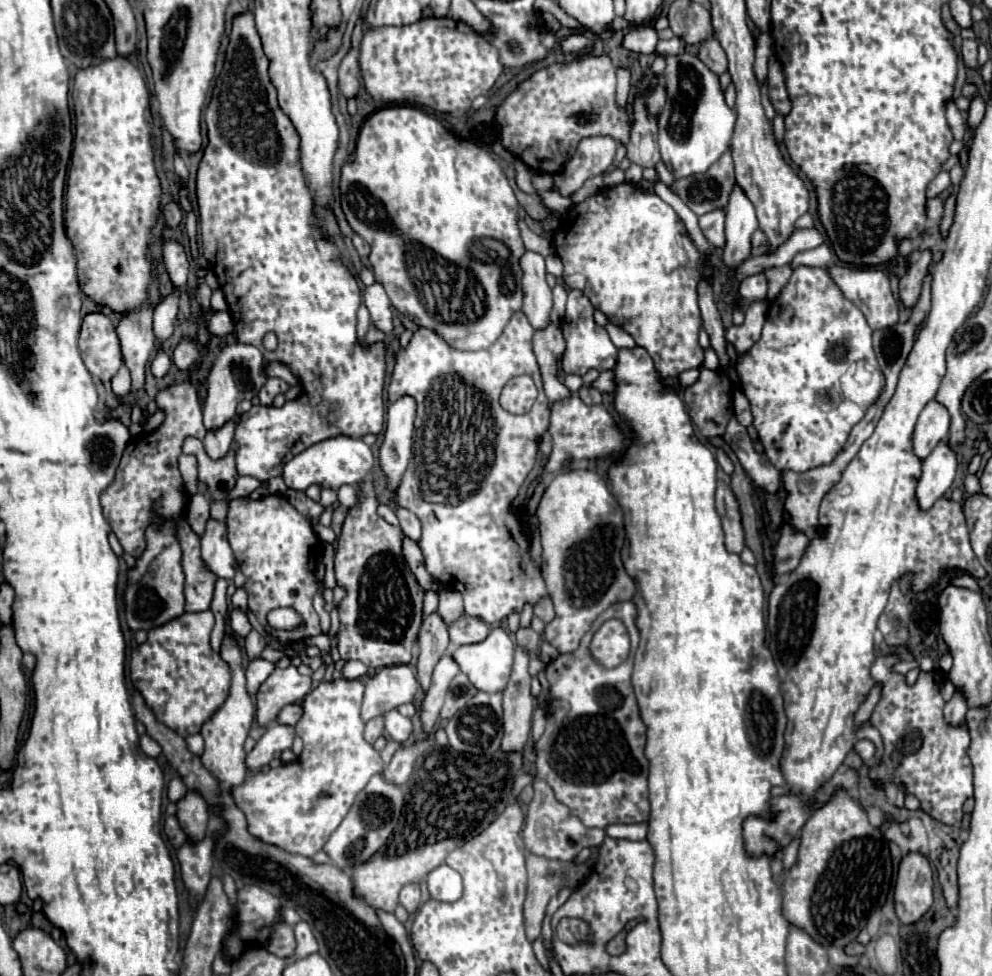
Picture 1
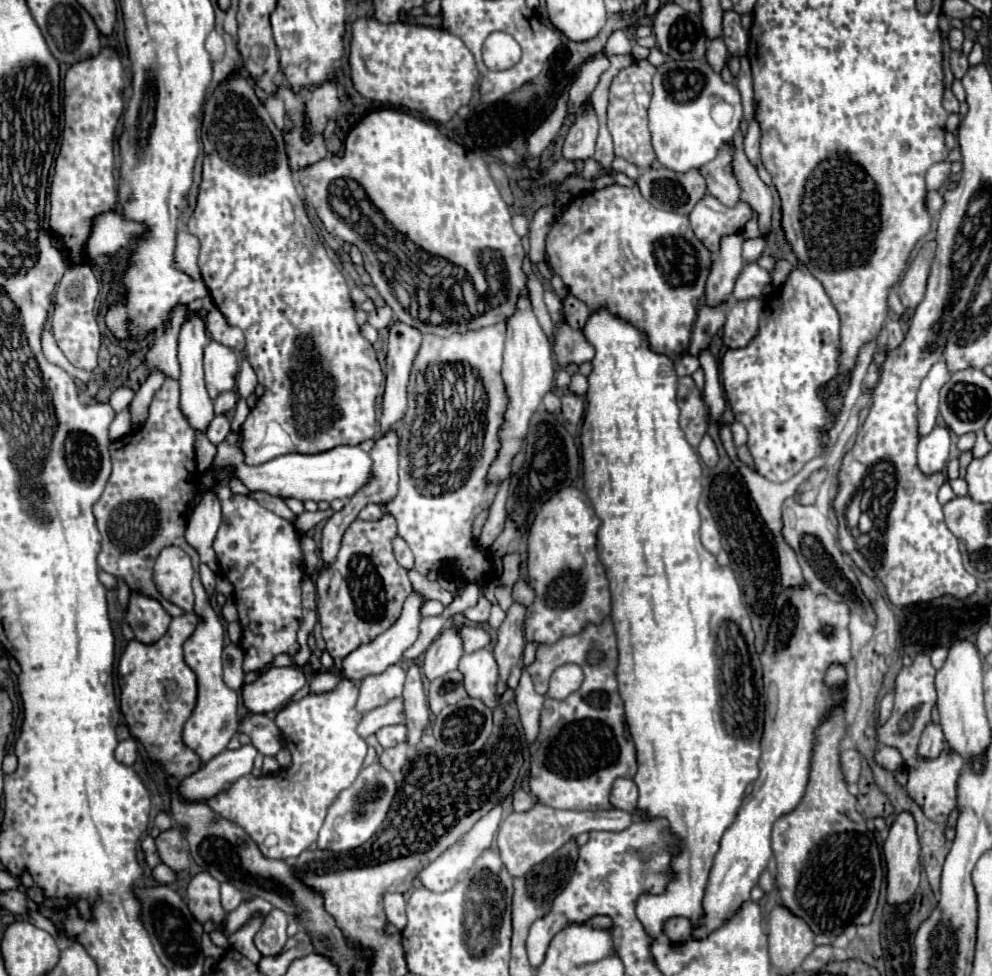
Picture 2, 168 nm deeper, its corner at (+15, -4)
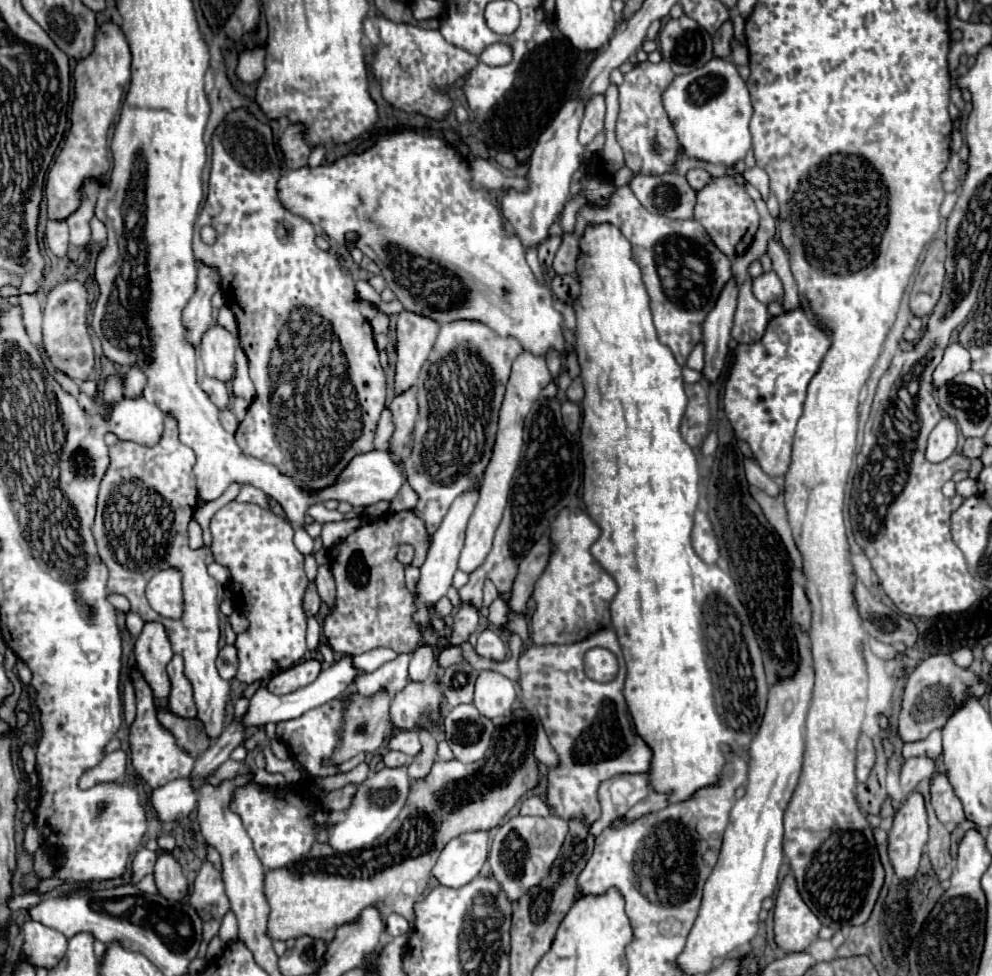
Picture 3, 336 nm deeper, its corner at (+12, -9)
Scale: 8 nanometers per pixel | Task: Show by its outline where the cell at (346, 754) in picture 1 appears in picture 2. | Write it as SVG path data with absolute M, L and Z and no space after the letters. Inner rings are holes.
M344 680L336 690L328 694L304 696L302 700L292 702L284 710L278 710L276 726L282 734L284 748L288 748L292 754L292 766L270 776L246 774L238 778L228 790L208 800L208 806L220 818L228 818L230 822L244 828L244 832L258 844L260 852L266 858L286 860L286 858L296 858L300 852L308 850L318 840L318 832L324 824L328 806L338 798L340 790L348 788L356 780L356 774L362 768L368 748L366 742L356 734L356 726L362 718L360 712L356 710L356 698L358 698L358 686L350 680Z

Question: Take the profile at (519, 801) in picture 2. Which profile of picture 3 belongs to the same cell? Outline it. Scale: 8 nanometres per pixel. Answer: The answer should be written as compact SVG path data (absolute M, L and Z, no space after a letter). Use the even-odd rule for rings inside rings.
M527 797L521 805L521 815L541 815L541 817L547 817L551 811L547 807L547 803L543 803L539 797Z

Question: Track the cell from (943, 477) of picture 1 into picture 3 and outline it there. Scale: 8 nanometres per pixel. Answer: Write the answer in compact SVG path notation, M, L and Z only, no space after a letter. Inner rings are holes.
M943 417L929 435L927 451L925 451L927 461L929 463L941 463L943 459L951 457L955 447L957 447L957 435L959 433L957 433L955 421L949 417Z

